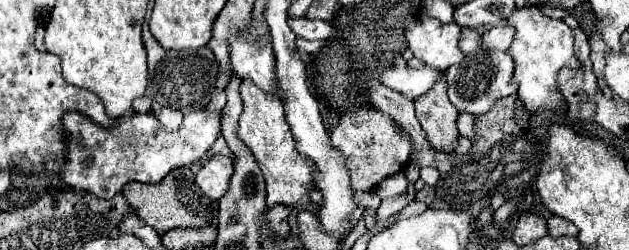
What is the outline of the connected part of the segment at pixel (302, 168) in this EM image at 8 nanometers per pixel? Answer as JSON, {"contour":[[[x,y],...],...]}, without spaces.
{"contour":[[[249,78],[241,82],[241,98],[243,98],[243,112],[239,118],[239,128],[237,136],[239,140],[251,150],[255,156],[263,176],[265,176],[265,186],[267,186],[267,206],[275,204],[285,204],[285,206],[307,206],[311,204],[309,200],[309,186],[315,186],[313,182],[313,164],[303,158],[297,148],[295,148],[295,138],[289,130],[289,124],[283,114],[283,102],[277,94],[265,92],[257,88]]]}

